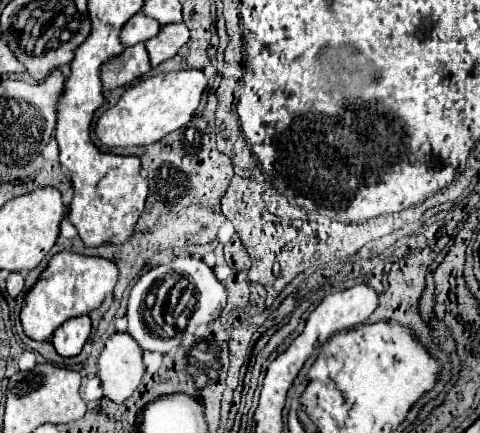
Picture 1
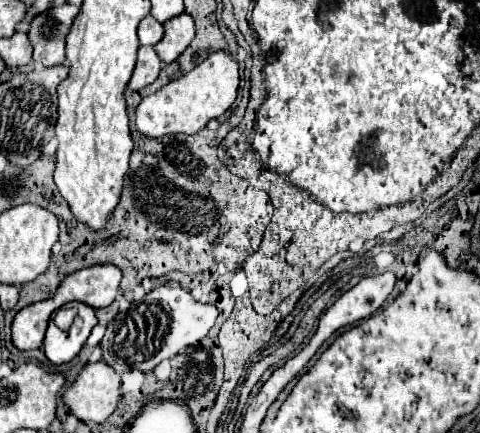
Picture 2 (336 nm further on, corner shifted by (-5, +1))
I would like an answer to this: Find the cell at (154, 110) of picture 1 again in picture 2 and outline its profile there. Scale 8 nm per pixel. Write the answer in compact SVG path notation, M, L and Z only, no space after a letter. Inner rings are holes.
M218 50L188 74L168 82L152 96L146 96L136 108L136 128L150 138L158 138L164 134L196 134L212 118L220 118L234 104L238 84L238 62L228 52Z

